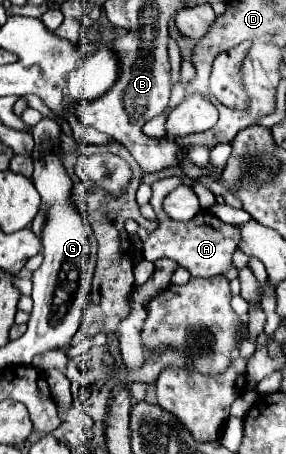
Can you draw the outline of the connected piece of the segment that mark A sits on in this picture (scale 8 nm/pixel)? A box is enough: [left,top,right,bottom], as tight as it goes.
[142,176,238,280]

